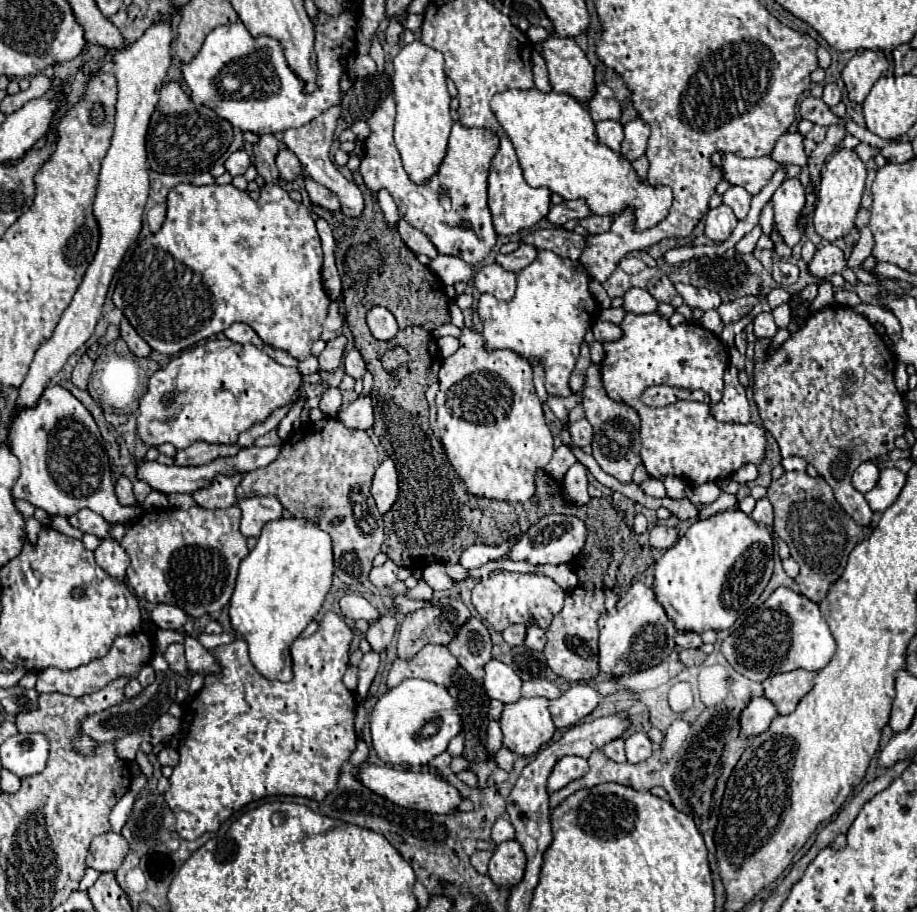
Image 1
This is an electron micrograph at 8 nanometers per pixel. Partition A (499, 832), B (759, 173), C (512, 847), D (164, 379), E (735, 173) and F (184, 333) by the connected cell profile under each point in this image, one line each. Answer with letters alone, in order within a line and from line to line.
A
B E
C
D
F

